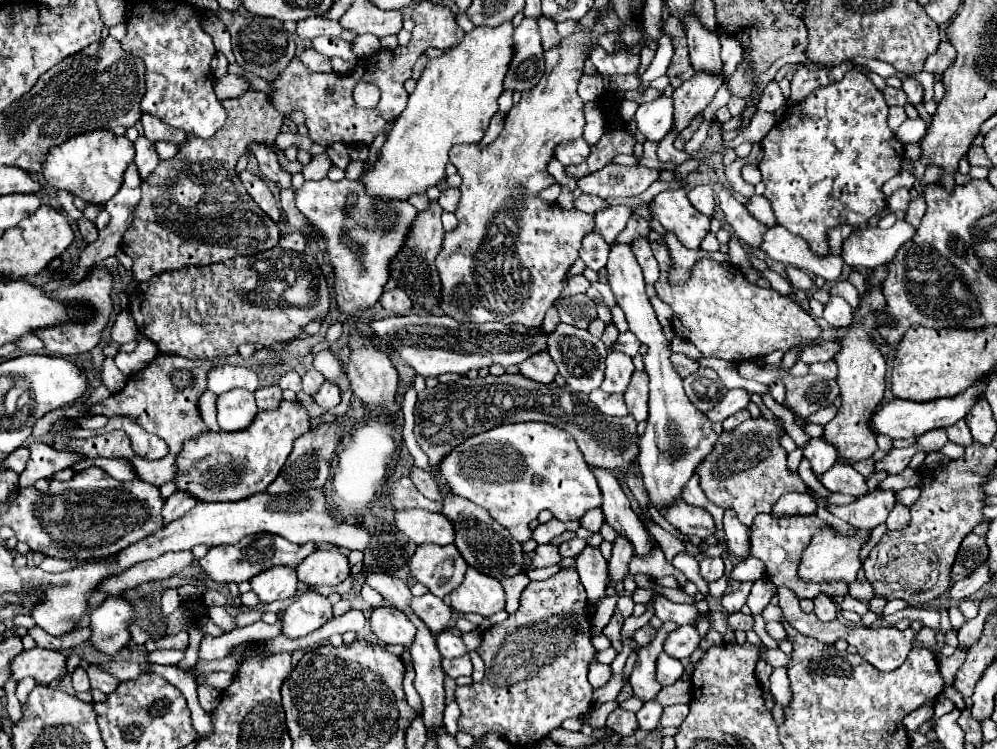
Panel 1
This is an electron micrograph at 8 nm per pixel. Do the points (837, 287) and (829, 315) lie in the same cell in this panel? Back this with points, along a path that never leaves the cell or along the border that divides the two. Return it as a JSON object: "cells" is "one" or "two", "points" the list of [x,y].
{"cells":"two","points":[[831,296],[839,296],[840,298],[843,298],[844,300],[846,300],[846,302],[848,302],[851,308],[852,318],[854,322]]}

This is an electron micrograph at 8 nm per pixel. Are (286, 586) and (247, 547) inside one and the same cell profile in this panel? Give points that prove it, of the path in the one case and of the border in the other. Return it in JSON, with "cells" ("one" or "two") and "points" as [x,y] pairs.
{"cells":"two","points":[[250,581],[254,576],[256,576],[256,574],[265,572],[266,570],[273,568],[274,566],[282,565],[296,569]]}

